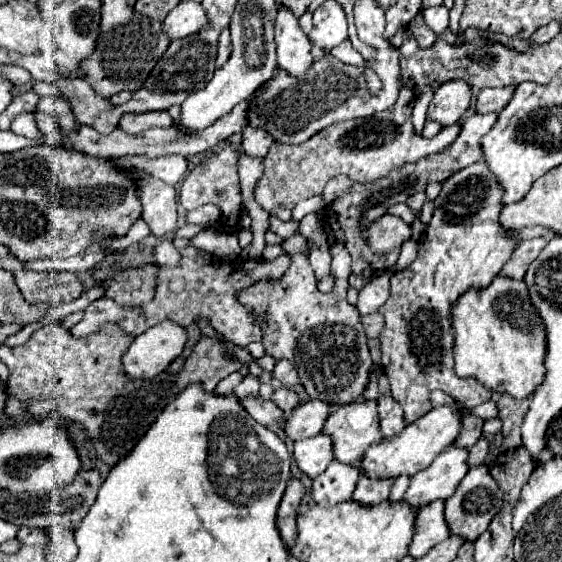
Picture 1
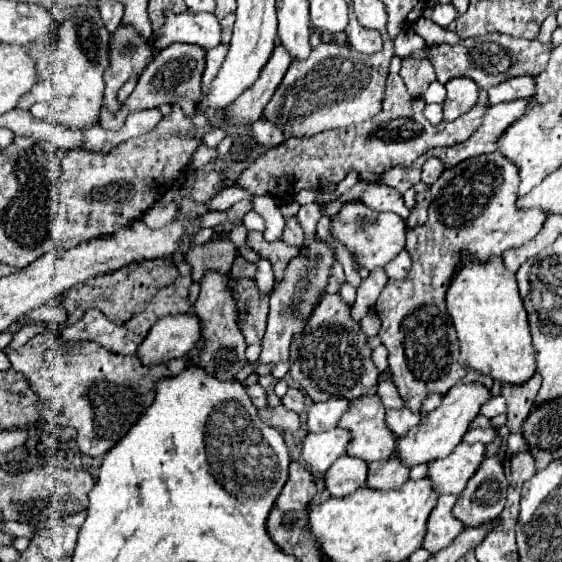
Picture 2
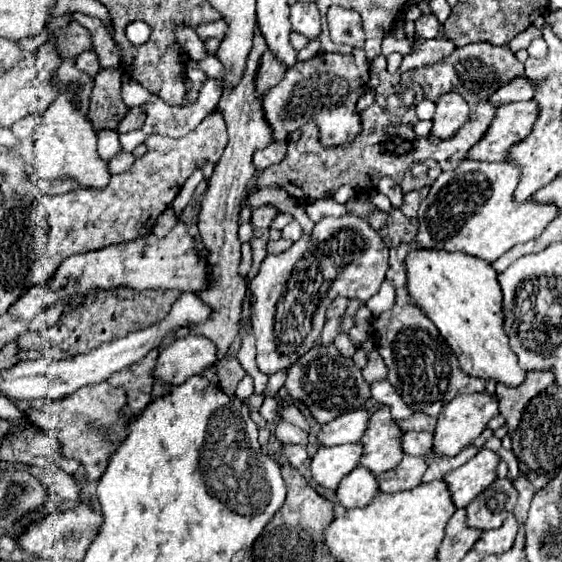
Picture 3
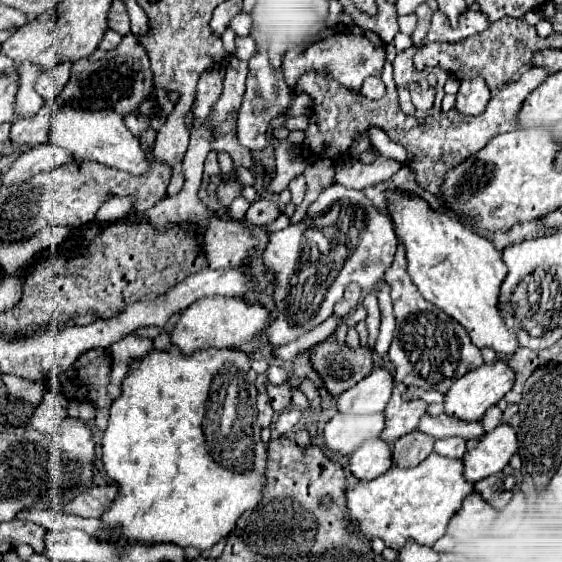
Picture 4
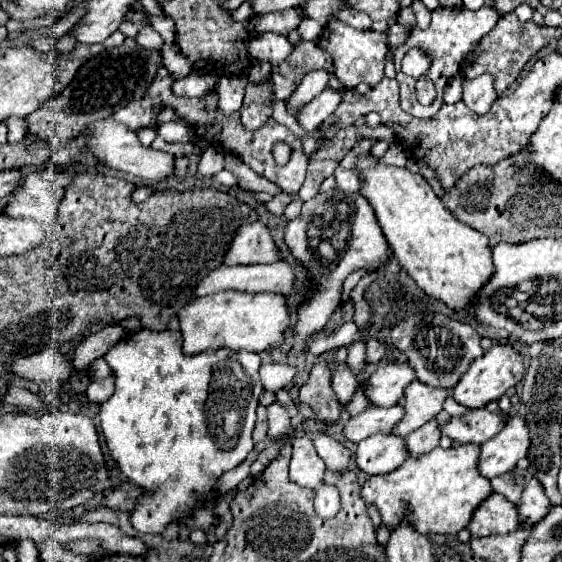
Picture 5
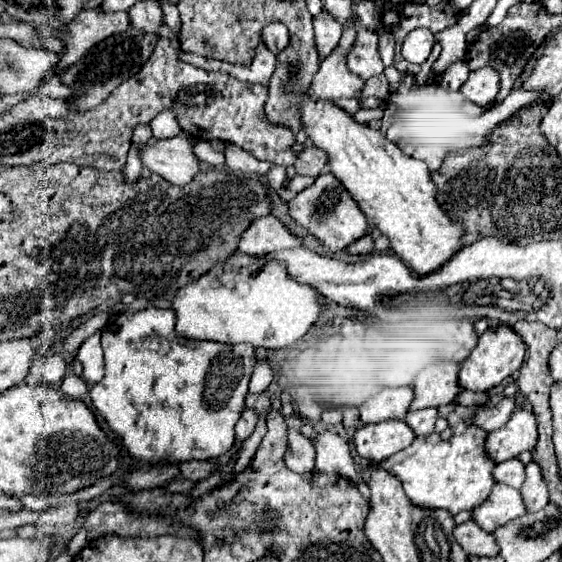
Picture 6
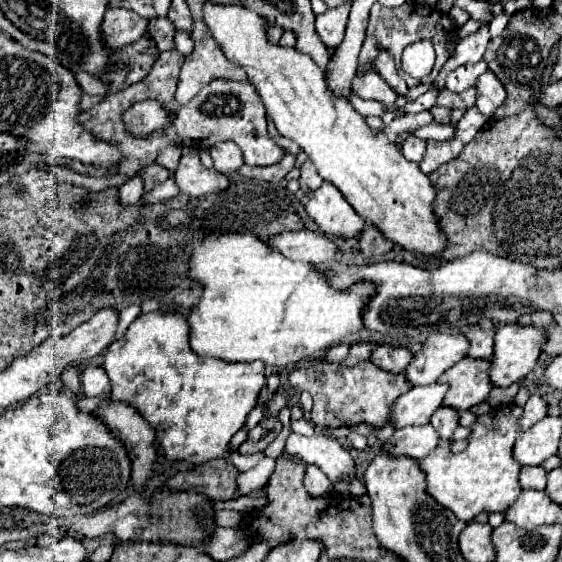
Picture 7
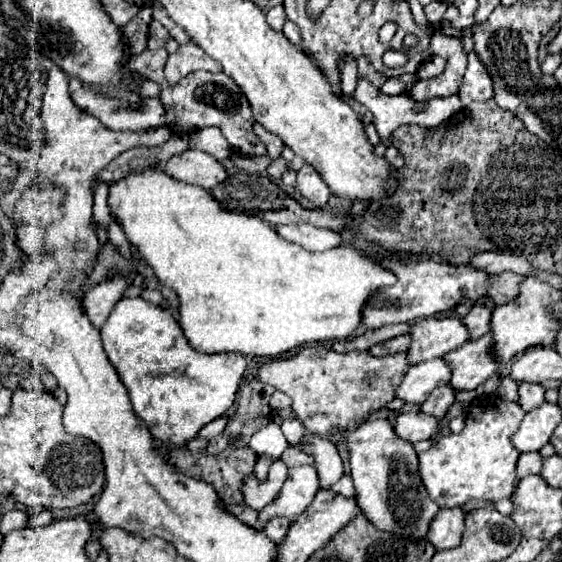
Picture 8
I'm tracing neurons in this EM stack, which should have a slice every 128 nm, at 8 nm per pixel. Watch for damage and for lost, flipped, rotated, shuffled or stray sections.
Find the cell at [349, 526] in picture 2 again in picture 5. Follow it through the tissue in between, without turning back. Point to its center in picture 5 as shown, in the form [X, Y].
[443, 489]

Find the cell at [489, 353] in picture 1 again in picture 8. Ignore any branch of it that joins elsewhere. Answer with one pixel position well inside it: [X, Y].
[287, 94]

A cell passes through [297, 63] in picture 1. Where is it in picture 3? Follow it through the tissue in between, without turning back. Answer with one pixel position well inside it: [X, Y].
[272, 1]

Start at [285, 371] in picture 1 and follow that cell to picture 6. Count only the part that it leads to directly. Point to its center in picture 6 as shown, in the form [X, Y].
[325, 208]

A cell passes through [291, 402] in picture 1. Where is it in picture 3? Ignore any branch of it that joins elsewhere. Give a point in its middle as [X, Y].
[294, 415]

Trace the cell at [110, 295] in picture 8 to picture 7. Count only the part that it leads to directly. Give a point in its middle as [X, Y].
[27, 375]

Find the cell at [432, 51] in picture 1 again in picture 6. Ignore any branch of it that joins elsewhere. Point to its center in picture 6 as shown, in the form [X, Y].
[507, 48]

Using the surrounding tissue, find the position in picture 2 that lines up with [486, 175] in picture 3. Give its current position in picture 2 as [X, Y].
[501, 160]

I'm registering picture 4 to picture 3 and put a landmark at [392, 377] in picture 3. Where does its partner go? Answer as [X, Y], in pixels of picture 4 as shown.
[398, 357]

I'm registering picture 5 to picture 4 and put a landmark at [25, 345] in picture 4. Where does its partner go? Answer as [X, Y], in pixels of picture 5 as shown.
[25, 345]

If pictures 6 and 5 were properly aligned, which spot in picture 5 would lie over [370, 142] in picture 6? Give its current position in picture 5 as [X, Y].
[375, 152]

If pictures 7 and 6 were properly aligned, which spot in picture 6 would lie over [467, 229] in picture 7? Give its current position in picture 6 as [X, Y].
[461, 220]

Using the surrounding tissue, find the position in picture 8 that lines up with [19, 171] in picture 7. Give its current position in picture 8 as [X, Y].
[0, 163]

